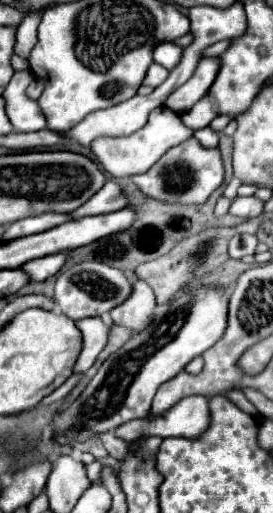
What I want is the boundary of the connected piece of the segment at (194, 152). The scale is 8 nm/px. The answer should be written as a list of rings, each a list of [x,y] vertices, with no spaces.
[[[189,138],[177,144],[177,148],[169,148],[145,174],[135,174],[131,180],[151,198],[179,204],[203,204],[223,182],[221,154],[217,148],[207,150],[195,138]]]

